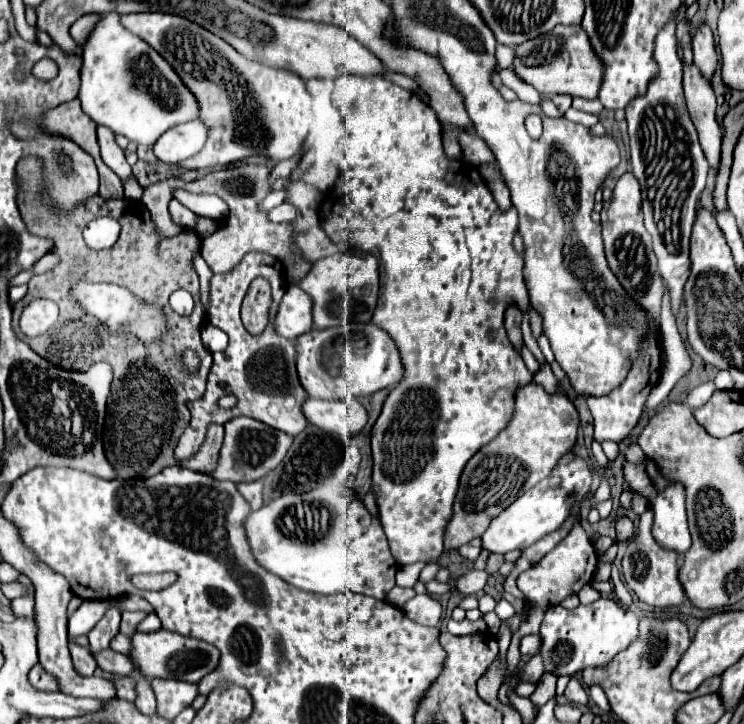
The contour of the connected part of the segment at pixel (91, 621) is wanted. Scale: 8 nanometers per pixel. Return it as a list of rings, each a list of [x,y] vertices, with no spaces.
[[[116,599],[112,600],[84,600],[82,606],[68,618],[68,632],[70,636],[86,636],[96,622],[104,616],[106,608],[112,606],[119,608],[119,602]]]

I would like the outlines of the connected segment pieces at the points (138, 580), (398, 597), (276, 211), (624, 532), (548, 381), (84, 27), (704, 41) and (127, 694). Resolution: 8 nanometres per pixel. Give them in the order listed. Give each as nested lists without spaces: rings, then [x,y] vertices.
[[[166,572],[166,574],[138,574],[132,576],[134,586],[144,588],[144,590],[162,590],[166,586],[170,586],[176,580],[176,574]]]
[[[394,586],[394,588],[390,590],[390,594],[386,596],[386,602],[390,602],[390,604],[402,608],[414,594],[416,594],[414,588],[400,588],[400,586]]]
[[[280,204],[268,212],[268,220],[272,222],[290,222],[296,216],[296,208],[290,204]]]
[[[622,516],[618,522],[616,522],[616,532],[618,532],[618,538],[630,538],[634,534],[634,524],[632,520],[628,520],[626,516]]]
[[[548,364],[542,366],[538,374],[534,374],[534,382],[540,384],[548,394],[554,394],[558,390],[558,380],[554,378],[554,374],[552,374],[552,370],[550,370]]]
[[[86,14],[86,16],[82,16],[82,18],[78,18],[72,26],[70,26],[70,36],[82,46],[84,42],[86,42],[86,38],[88,38],[88,34],[92,32],[92,28],[96,26],[96,22],[98,22],[98,14]]]
[[[702,24],[694,36],[692,36],[692,50],[694,50],[694,62],[702,70],[704,78],[712,78],[716,64],[718,64],[718,54],[714,48],[714,38],[712,30],[708,24]]]
[[[121,677],[114,681],[116,688],[118,688],[118,696],[128,700],[128,702],[134,702],[136,700],[136,683],[129,677]]]

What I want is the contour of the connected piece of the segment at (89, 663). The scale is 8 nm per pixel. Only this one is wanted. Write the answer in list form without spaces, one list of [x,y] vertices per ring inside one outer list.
[[[70,642],[70,656],[72,656],[72,664],[76,668],[76,672],[80,672],[80,676],[92,676],[96,670],[96,662],[90,654],[88,648],[76,646],[74,642]]]

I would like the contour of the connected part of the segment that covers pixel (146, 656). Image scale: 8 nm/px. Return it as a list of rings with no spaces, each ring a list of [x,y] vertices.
[[[156,630],[152,634],[134,634],[130,638],[132,650],[128,656],[136,662],[136,666],[146,672],[146,676],[152,678],[174,678],[174,680],[184,680],[198,684],[208,672],[212,672],[218,664],[220,652],[202,640],[194,640],[170,630]]]

